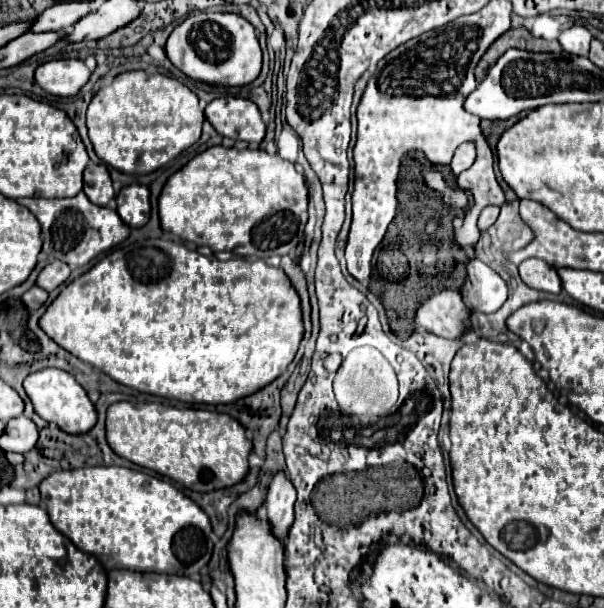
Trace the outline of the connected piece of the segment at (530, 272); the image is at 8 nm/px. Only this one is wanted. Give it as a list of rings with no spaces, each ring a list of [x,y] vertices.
[[[526,259],[518,265],[518,273],[520,273],[520,279],[532,289],[554,293],[554,295],[558,295],[562,291],[562,281],[560,281],[556,269],[546,265],[544,261]]]

